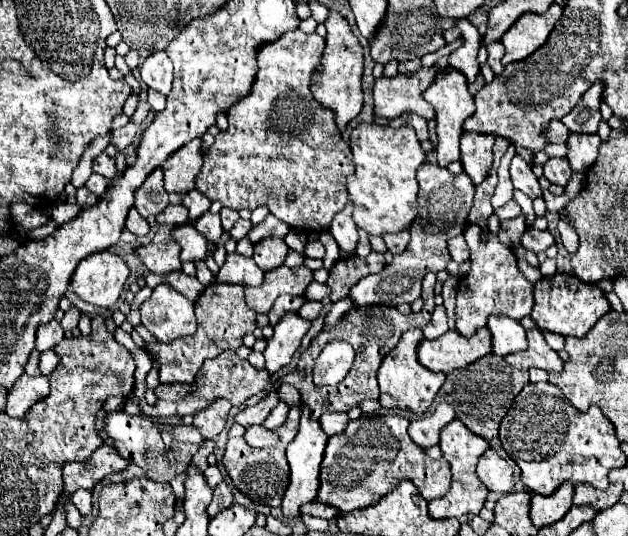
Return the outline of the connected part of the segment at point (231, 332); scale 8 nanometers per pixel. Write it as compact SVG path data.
M213 282L203 290L199 300L195 302L195 316L197 316L197 332L193 336L179 338L169 344L145 344L147 352L153 360L159 362L159 380L161 384L175 384L175 382L193 382L199 366L205 360L219 356L223 350L237 350L243 342L243 336L255 330L255 312L249 310L245 304L245 288L235 284L219 284Z

